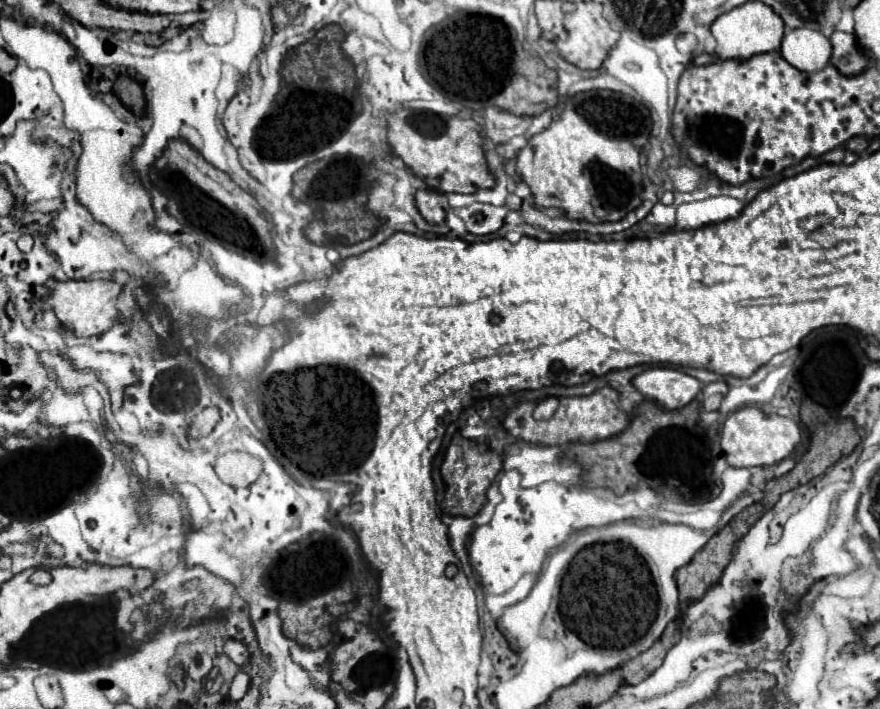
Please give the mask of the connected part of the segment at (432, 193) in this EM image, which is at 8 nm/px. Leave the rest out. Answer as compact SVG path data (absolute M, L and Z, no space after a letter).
M423 188L417 190L415 194L415 206L419 210L419 214L429 222L429 224L439 224L445 220L445 214L449 210L447 204L447 196L439 190L431 190L431 188Z

